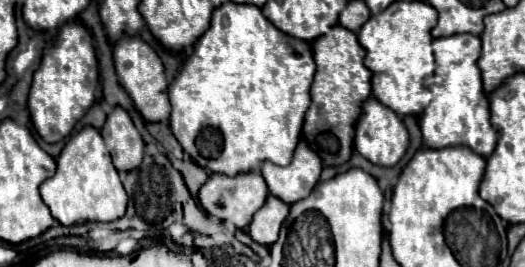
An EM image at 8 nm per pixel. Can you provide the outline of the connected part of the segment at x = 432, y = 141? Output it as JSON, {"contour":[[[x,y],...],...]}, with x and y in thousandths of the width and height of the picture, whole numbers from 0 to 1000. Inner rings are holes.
{"contour":[[[890,124],[825,142],[821,191],[829,221],[829,266],[813,288],[813,311],[825,371],[796,438],[810,543],[821,558],[890,543],[905,573],[931,588],[947,536],[947,491],[931,453],[931,378],[920,341],[916,273],[909,251],[909,221],[916,206],[916,146]]]}

